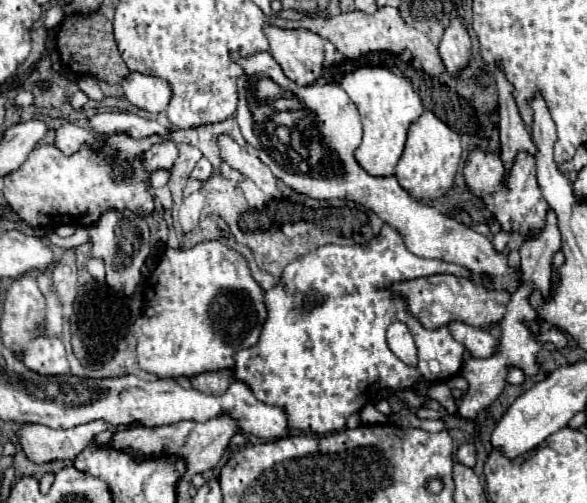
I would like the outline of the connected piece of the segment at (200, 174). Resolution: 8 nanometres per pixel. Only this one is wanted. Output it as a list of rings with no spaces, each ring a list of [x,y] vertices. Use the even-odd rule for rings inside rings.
[[[200,158],[190,176],[196,178],[196,180],[208,180],[212,176],[212,164],[206,158]]]

